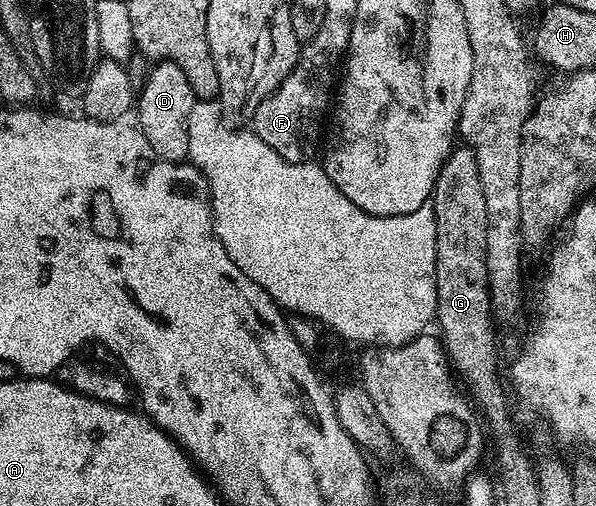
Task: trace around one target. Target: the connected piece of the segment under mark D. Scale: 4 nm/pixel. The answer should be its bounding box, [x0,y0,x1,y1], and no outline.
[135,60,194,162]

